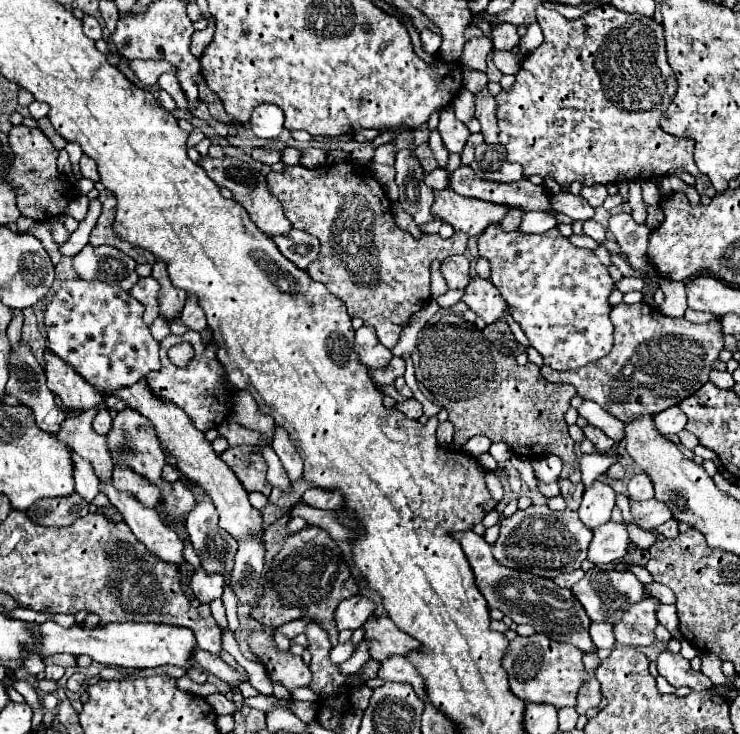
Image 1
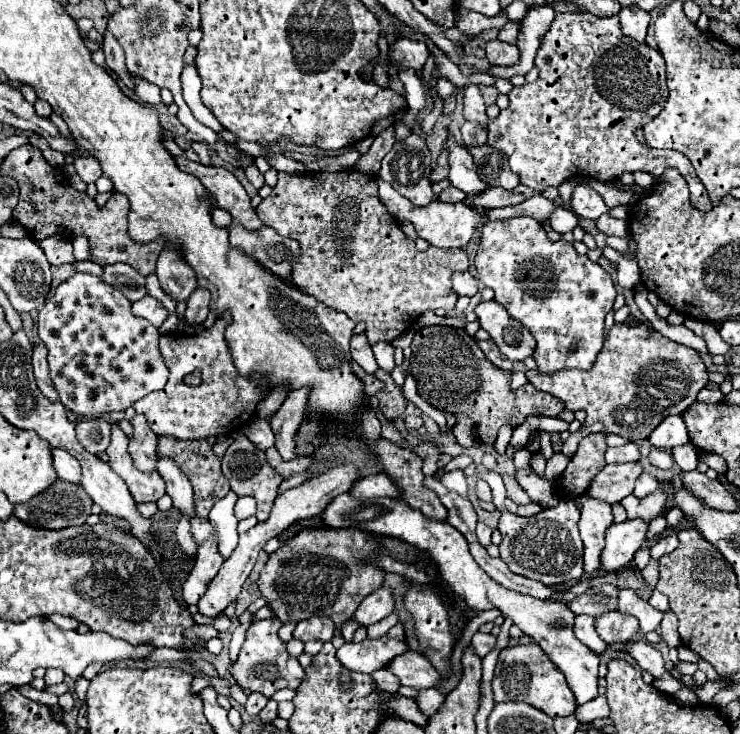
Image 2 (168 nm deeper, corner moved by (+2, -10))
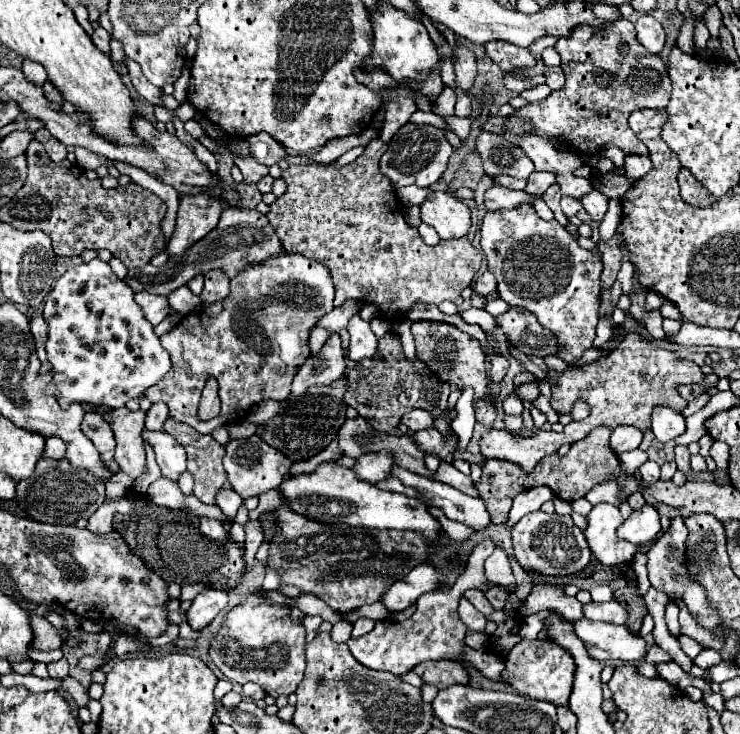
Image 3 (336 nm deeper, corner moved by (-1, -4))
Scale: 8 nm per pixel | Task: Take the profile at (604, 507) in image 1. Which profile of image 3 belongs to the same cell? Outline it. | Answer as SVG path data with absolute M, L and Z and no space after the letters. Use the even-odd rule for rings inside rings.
M598 503L596 507L592 507L586 519L588 523L584 535L596 561L600 561L602 565L618 565L634 557L638 549L616 537L616 529L624 521L616 505Z

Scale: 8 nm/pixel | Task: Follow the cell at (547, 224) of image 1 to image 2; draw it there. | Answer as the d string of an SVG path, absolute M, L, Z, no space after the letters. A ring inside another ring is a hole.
M557 207L557 211L551 213L549 217L551 221L551 229L557 231L557 233L567 233L567 231L573 231L577 225L579 225L579 219L573 211L565 209L565 207Z

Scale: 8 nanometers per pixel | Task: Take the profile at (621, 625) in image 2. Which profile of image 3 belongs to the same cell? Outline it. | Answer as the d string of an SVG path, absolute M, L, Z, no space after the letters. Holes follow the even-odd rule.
M610 601L610 603L588 603L584 605L584 615L590 621L606 621L606 623L614 623L614 625L622 625L628 621L628 611L618 603L618 601Z

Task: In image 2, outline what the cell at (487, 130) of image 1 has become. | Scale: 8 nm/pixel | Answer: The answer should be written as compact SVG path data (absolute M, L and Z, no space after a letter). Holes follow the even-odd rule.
M467 85L463 91L463 115L467 121L475 121L479 125L487 125L489 117L485 113L485 103L483 103L483 95L479 91L477 85Z

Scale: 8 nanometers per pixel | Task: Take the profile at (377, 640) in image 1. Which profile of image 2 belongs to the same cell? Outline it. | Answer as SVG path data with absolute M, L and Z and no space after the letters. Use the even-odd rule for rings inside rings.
M407 651L407 655L399 655L399 659L391 661L391 667L387 669L401 679L401 685L409 685L415 689L437 687L437 683L441 681L441 675L431 665L431 661L415 651Z

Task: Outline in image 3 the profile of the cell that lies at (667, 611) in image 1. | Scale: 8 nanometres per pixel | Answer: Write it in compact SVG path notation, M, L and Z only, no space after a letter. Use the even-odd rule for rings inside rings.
M608 583L592 587L590 595L592 595L592 601L612 601L612 599L616 599L614 593L612 593L612 587Z

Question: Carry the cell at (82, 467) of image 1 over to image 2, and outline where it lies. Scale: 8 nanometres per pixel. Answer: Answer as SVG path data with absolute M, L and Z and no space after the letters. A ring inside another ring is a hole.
M51 449L51 457L55 473L61 479L67 479L69 483L79 483L79 463L75 457L71 457L65 449Z

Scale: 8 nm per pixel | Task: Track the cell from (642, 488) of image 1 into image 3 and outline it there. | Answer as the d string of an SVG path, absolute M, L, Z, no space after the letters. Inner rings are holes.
M646 461L642 467L640 467L640 475L646 483L656 483L660 479L660 465L656 461Z

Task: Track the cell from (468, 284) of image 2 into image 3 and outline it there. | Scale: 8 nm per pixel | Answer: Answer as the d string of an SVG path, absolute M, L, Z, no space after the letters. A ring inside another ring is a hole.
M486 271L476 283L472 283L472 289L476 291L476 293L480 293L480 295L488 295L488 293L492 293L492 291L496 291L496 279Z

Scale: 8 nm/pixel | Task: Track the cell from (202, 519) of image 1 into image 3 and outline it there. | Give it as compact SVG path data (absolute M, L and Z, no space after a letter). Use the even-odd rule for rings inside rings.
M148 429L142 431L142 437L154 445L156 451L156 461L162 469L162 477L170 479L170 481L178 481L178 477L186 471L186 451L182 445L178 445L178 441L164 433L152 433Z

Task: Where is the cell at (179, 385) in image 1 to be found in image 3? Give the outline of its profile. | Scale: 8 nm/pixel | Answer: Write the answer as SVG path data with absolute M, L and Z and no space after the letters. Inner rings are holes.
M282 255L272 257L264 263L252 263L242 273L238 273L230 281L230 295L224 299L224 309L218 315L206 315L202 311L190 313L182 317L182 321L160 337L162 347L172 357L172 369L154 385L150 387L144 397L148 397L152 403L166 403L170 409L170 417L178 419L190 427L194 427L198 433L212 433L218 427L232 425L248 417L250 409L266 399L282 401L290 393L290 383L302 363L308 357L308 329L318 321L322 313L328 313L334 309L334 285L328 269L312 259L306 259L302 255ZM208 375L216 377L218 381L218 395L222 401L222 411L218 417L210 421L202 421L198 417L198 405L200 395L206 385Z

